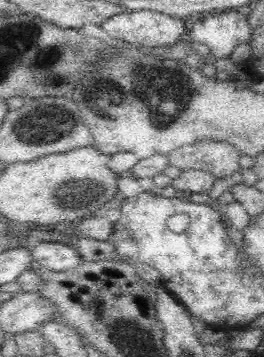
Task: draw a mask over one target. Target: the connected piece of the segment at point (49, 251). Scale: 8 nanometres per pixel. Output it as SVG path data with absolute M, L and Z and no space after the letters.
M40 243L30 251L34 265L44 266L55 272L74 269L83 262L76 251L64 243Z

